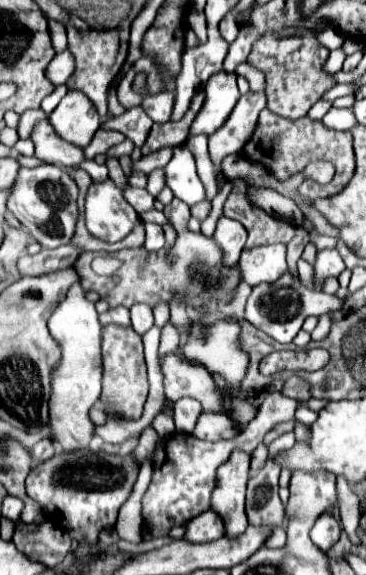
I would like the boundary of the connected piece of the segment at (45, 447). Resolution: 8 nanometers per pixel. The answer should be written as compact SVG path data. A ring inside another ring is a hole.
M48 434L32 448L32 456L34 460L48 460L52 456L52 438L48 438Z

